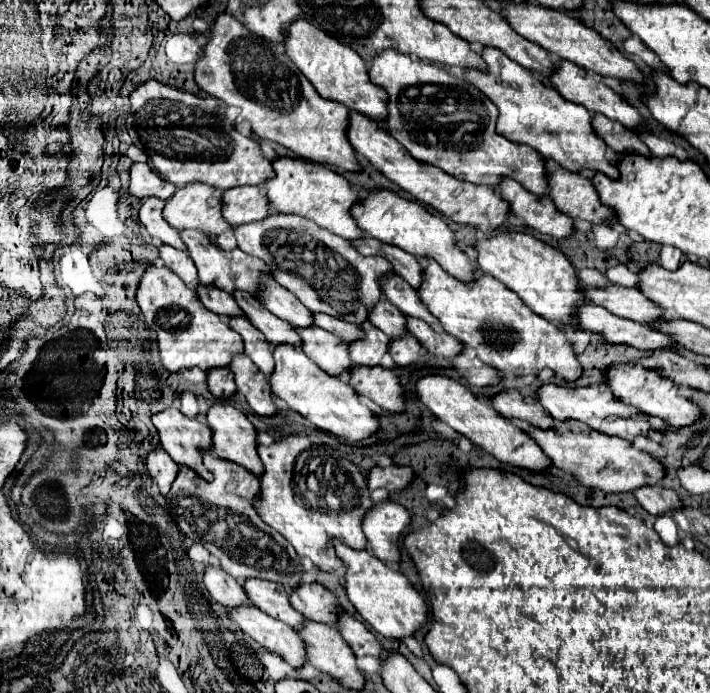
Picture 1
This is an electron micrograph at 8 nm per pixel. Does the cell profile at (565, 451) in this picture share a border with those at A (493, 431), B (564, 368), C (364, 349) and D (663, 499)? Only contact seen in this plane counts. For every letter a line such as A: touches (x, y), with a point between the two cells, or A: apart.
A: touches (538, 446)
B: apart
C: apart
D: touches (644, 485)

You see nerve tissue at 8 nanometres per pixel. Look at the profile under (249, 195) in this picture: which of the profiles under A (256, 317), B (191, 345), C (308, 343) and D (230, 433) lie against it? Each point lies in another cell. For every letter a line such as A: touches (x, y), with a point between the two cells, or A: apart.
A: apart
B: apart
C: apart
D: apart

